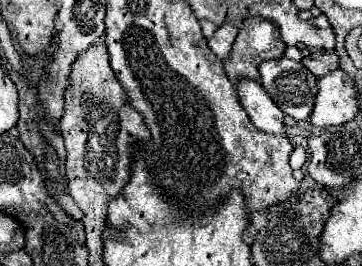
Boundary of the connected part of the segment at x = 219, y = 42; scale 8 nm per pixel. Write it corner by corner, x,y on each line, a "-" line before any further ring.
225,23
225,25
219,25
217,31
213,33
213,37
209,39
209,47
219,59
227,59
227,55
231,51
231,45
237,37
237,31
239,29
233,23

